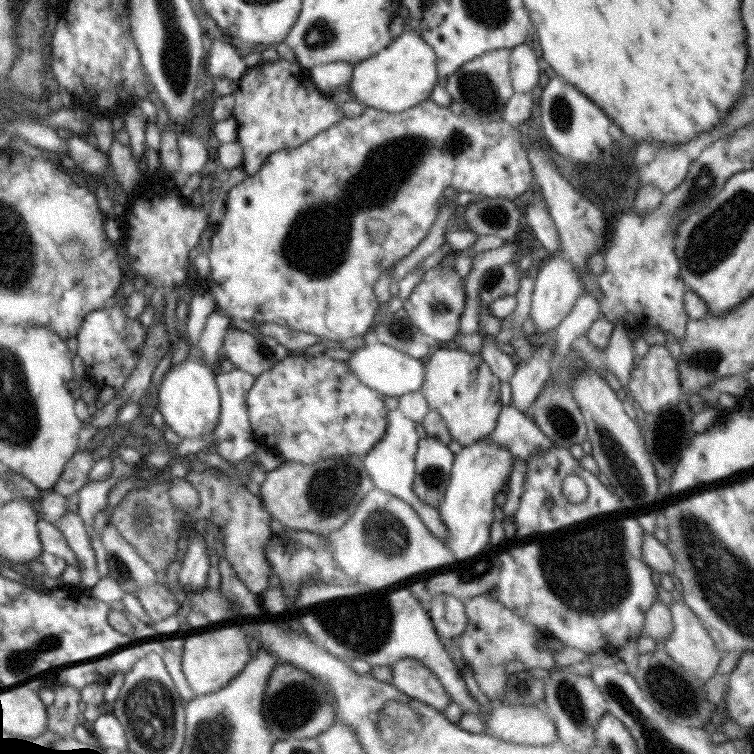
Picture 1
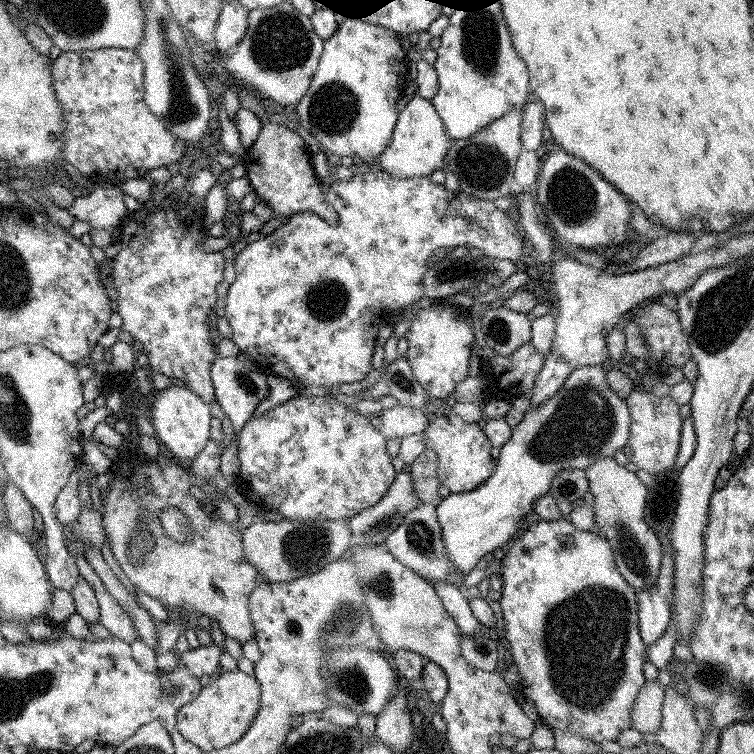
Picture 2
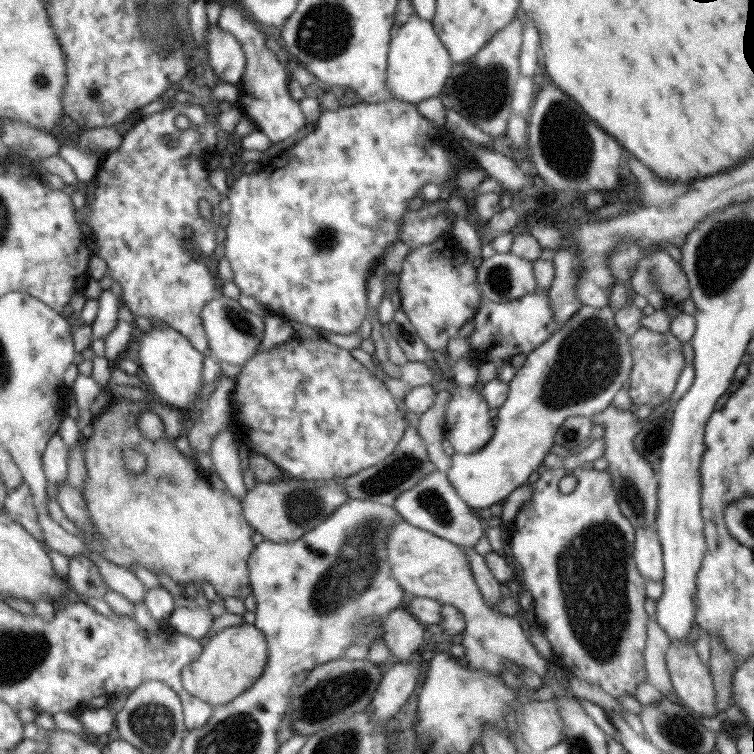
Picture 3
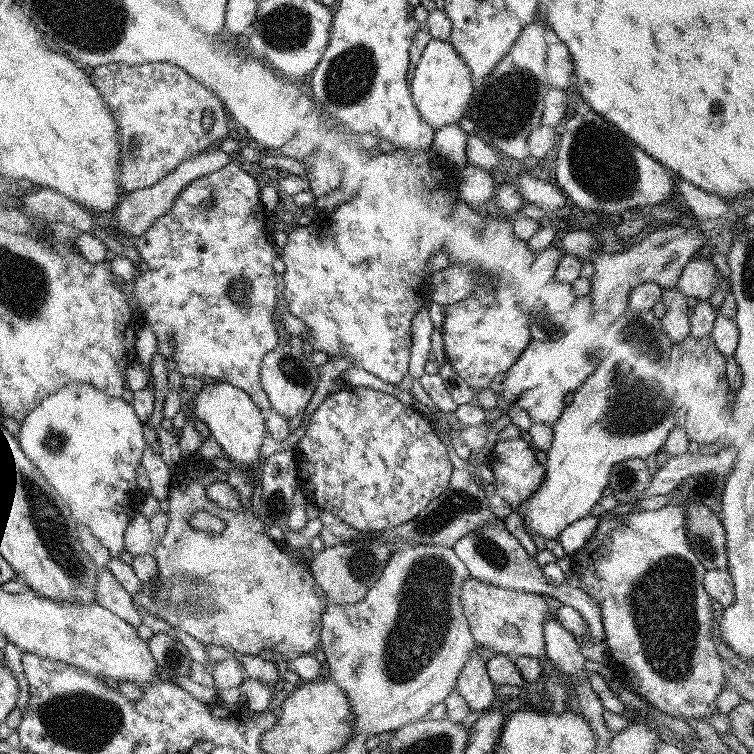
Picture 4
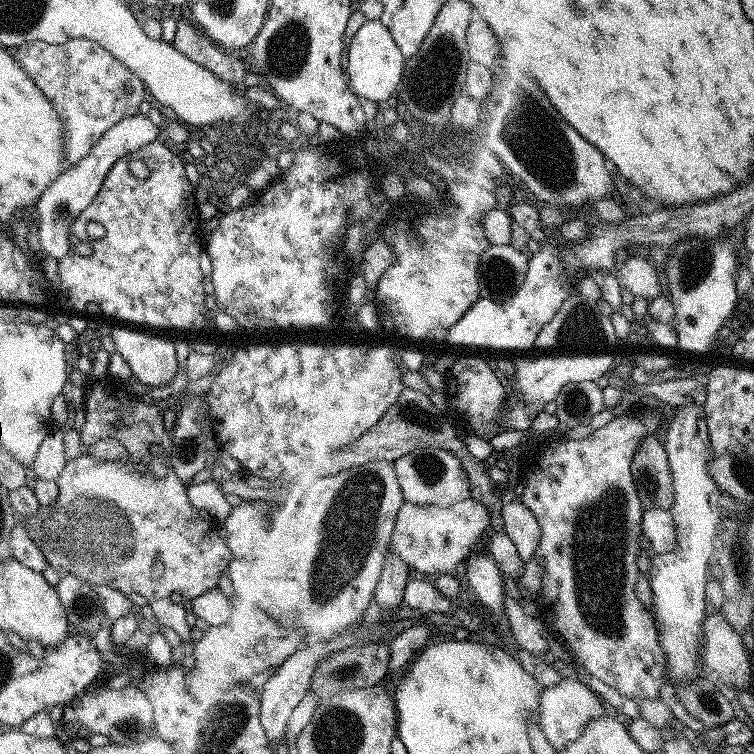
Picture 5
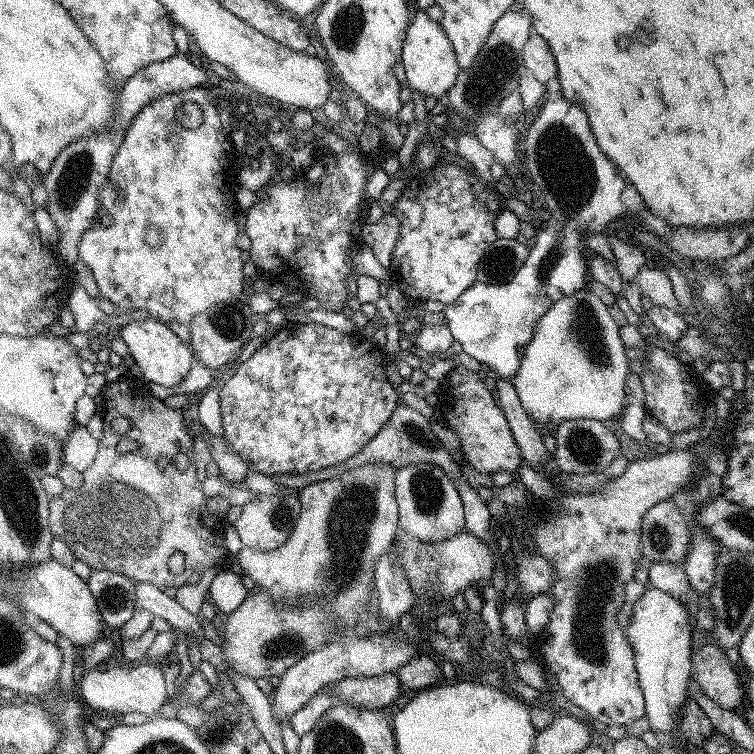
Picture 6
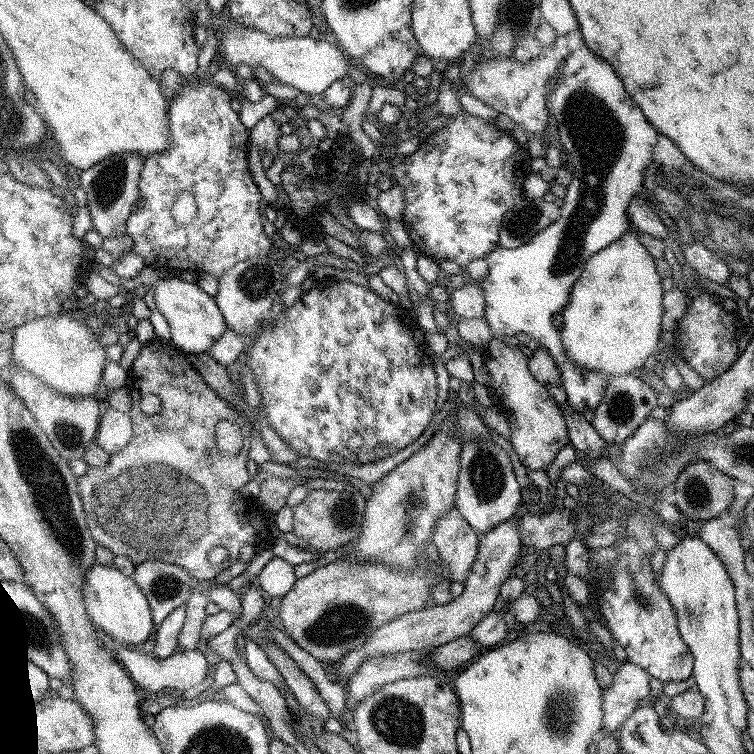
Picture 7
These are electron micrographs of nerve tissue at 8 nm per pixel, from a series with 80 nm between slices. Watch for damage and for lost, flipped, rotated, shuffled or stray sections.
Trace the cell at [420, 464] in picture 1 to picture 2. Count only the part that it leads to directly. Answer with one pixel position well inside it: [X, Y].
[418, 544]

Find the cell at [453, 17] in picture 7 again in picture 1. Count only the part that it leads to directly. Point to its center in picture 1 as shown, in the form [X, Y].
[403, 76]

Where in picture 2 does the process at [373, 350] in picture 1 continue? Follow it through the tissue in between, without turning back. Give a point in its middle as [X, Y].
[399, 422]

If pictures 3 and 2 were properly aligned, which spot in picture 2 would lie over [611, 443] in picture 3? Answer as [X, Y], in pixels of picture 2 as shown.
[614, 508]

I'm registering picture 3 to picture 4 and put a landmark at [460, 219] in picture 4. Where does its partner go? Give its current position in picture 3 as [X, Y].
[434, 177]

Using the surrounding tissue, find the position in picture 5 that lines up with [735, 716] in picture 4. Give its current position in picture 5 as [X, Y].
[675, 684]

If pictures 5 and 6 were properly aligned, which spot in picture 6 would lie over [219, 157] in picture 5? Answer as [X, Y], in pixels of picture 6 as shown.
[264, 123]

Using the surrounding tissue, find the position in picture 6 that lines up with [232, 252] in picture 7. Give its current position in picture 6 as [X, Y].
[203, 290]

